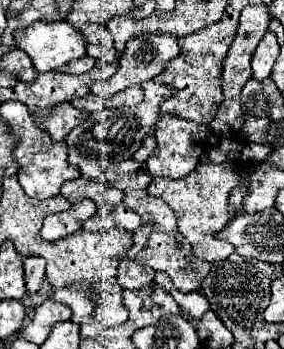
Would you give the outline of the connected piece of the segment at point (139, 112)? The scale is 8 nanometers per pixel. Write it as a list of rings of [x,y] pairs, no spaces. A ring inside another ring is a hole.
[[[144,81],[144,101],[138,107],[118,107],[118,109],[102,109],[98,113],[90,113],[82,125],[78,125],[74,131],[66,135],[68,145],[68,161],[70,165],[78,167],[80,173],[92,181],[102,181],[102,171],[108,165],[122,163],[126,159],[132,159],[132,155],[142,145],[142,139],[146,135],[152,135],[158,121],[158,107],[172,97],[172,89],[166,85],[158,85],[156,81]]]

